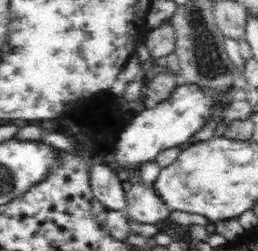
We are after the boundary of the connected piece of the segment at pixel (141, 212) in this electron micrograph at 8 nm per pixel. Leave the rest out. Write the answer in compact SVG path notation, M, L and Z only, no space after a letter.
M142 182L126 186L126 205L123 211L130 222L142 224L156 224L159 220L167 220L171 213L153 188L143 186Z

